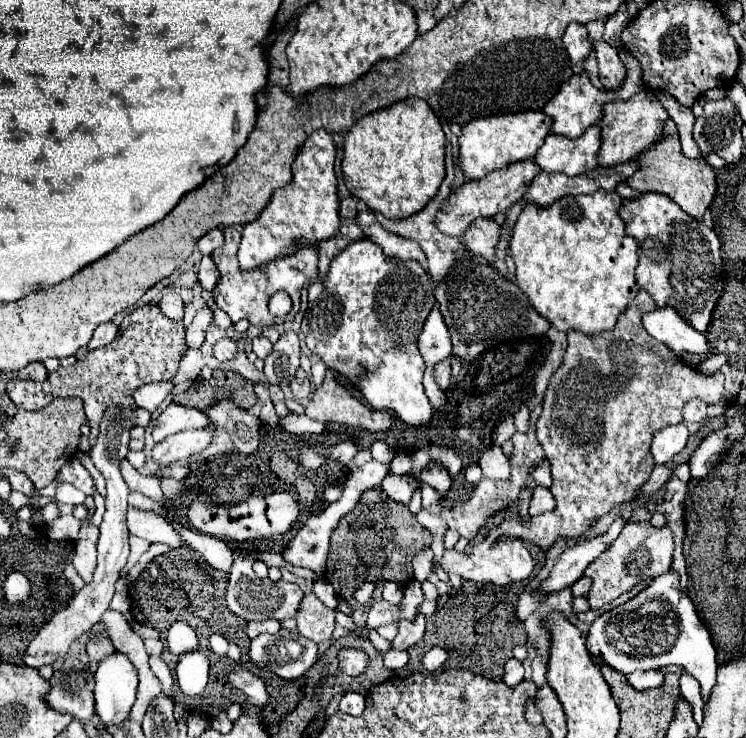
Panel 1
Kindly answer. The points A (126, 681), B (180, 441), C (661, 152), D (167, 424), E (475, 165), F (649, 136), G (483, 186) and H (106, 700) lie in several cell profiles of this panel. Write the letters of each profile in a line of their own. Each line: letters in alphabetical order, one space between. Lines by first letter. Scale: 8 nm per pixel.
A H
B
C
D
E
F
G

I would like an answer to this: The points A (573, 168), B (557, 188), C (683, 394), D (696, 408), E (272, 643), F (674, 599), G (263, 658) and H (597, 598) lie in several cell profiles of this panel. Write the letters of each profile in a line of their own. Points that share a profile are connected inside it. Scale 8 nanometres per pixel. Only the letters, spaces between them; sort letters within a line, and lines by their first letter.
A
B
C
D
E G
F
H

